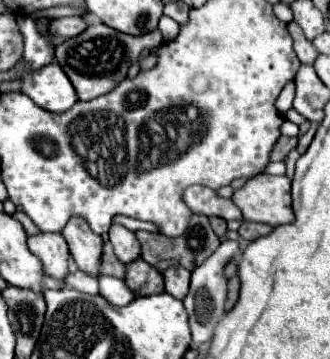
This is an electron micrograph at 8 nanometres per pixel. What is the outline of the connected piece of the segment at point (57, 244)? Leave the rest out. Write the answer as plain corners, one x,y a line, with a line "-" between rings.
38,233
28,237
30,251
44,263
50,277
64,279
68,273
68,243
62,233

